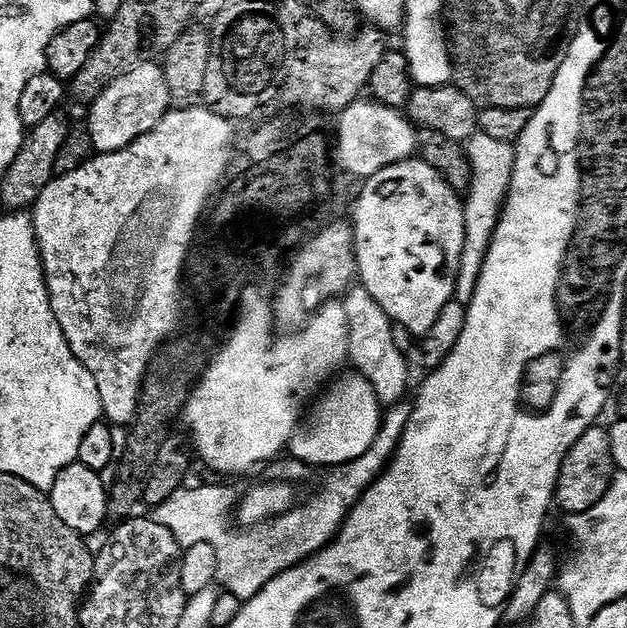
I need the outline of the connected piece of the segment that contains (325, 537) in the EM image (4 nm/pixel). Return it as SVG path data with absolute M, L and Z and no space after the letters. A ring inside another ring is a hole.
M406 399L389 406L379 432L365 455L347 465L335 466L318 494L303 506L302 503L297 504L279 517L270 518L259 525L234 526L232 516L240 493L226 485L185 485L153 512L152 520L172 531L184 551L196 543L208 543L217 553L218 573L215 582L242 602L250 601L277 573L290 569L293 564L301 564L307 557L313 557L338 536L354 505L389 465L411 421L413 410L413 402Z

